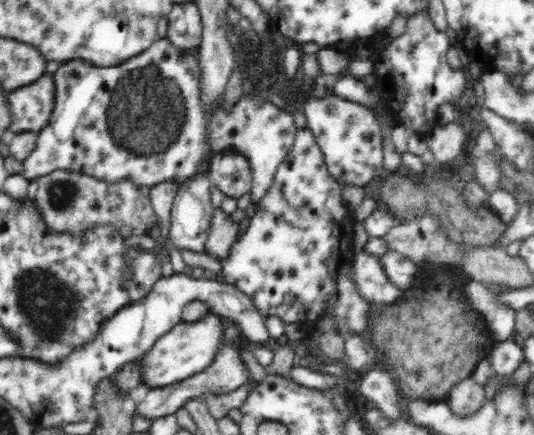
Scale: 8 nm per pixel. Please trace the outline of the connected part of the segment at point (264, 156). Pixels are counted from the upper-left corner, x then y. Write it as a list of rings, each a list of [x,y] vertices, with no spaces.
[[[159,38],[149,49],[127,58],[119,67],[93,67],[83,60],[64,62],[52,74],[54,101],[51,117],[48,118],[47,125],[38,131],[35,149],[22,161],[23,170],[20,175],[33,180],[65,169],[108,183],[131,178],[140,187],[153,187],[167,181],[179,185],[199,171],[199,163],[207,157],[207,153],[223,155],[227,151],[235,151],[238,155],[243,155],[250,165],[252,203],[258,204],[274,184],[275,174],[282,161],[293,149],[297,131],[293,115],[281,111],[275,104],[269,103],[268,99],[259,105],[261,99],[255,95],[245,95],[231,113],[217,109],[213,117],[205,115],[200,98],[199,48],[184,53],[169,39]]]

